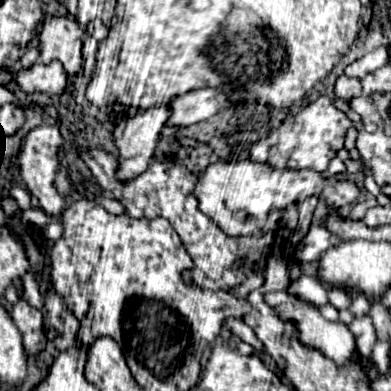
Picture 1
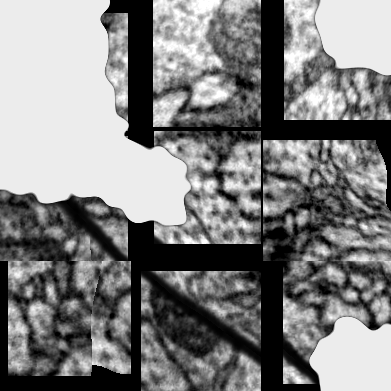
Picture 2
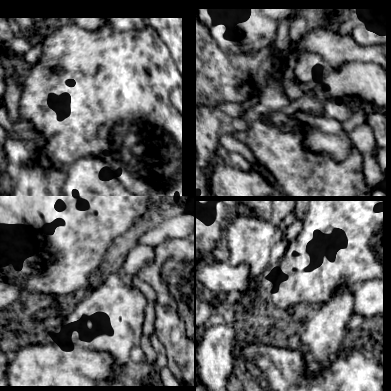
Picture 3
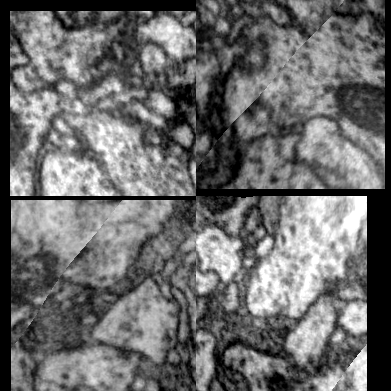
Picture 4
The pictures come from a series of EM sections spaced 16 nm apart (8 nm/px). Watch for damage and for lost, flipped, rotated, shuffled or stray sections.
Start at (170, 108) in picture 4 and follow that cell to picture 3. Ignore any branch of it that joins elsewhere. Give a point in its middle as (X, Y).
(337, 110)

